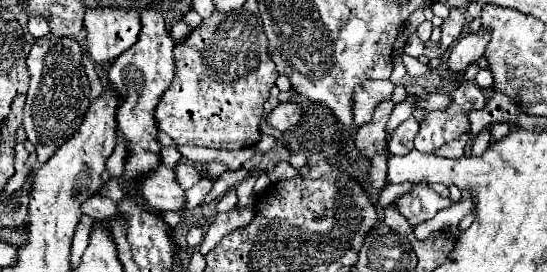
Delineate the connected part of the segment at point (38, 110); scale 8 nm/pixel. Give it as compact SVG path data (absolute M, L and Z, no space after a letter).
M47 34L37 38L27 56L27 68L31 72L31 84L23 108L23 128L27 132L27 140L35 146L37 162L43 164L81 126L89 108L87 94L91 86L85 74L81 46L77 40L67 36Z

